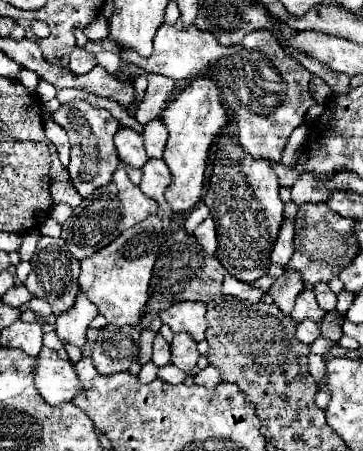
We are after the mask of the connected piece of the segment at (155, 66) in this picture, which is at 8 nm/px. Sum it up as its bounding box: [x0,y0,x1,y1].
[121,21,315,163]

